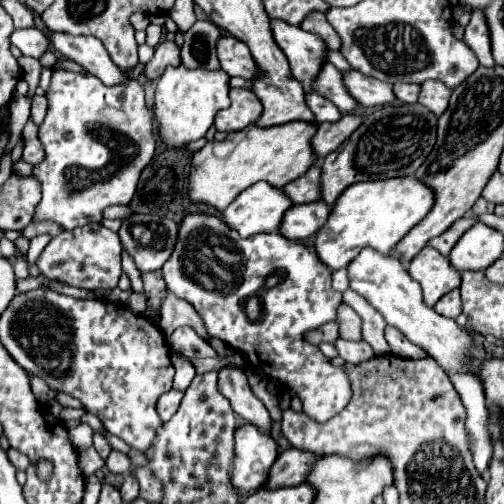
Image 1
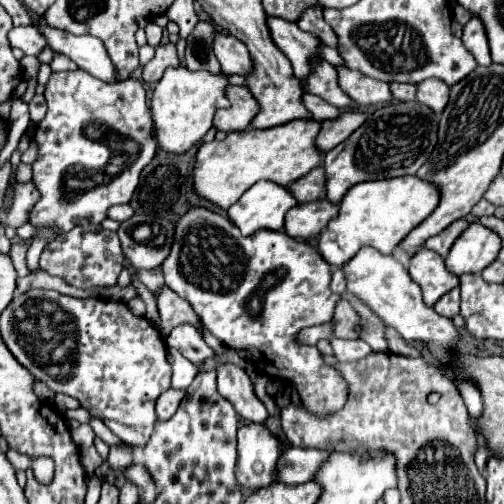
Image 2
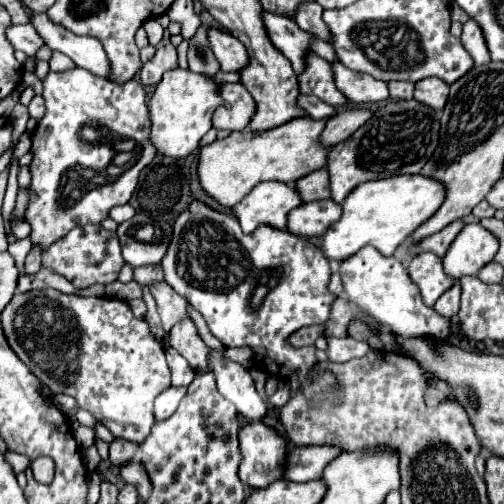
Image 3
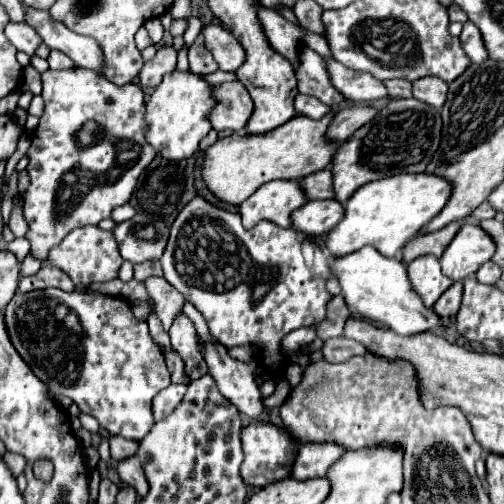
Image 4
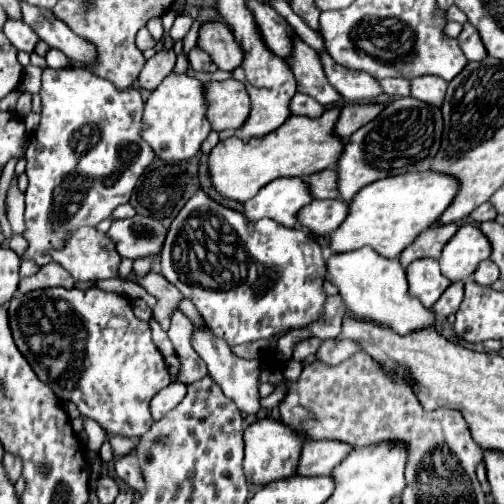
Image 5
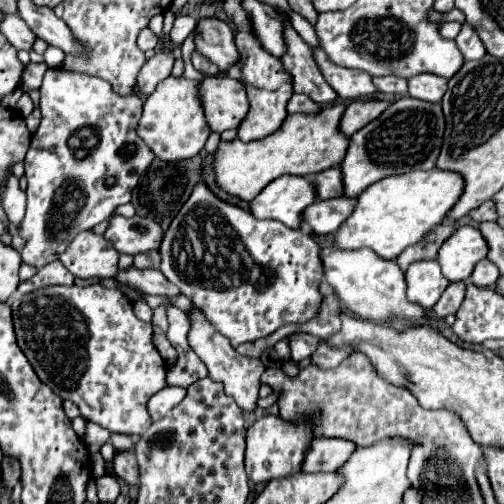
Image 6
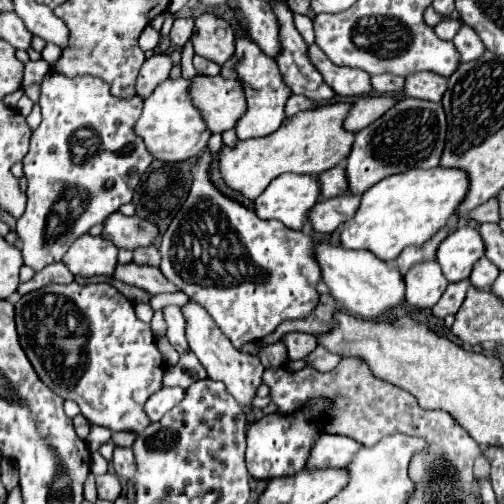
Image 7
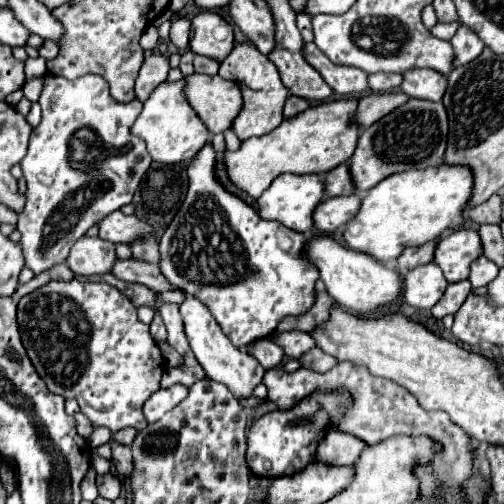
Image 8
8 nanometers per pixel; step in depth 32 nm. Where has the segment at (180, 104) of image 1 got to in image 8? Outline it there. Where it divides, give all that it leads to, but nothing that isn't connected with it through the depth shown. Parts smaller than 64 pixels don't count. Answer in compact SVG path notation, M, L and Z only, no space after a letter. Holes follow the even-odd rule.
M184 78L176 82L162 82L144 102L144 110L132 126L132 132L146 142L150 156L162 164L192 160L212 136L204 122L194 112L194 108L188 104L184 96L184 86L186 86Z

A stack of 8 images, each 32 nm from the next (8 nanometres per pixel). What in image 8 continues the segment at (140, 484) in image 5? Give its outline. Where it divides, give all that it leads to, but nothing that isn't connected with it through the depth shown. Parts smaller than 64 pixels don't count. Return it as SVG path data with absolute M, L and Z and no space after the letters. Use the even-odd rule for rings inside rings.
M110 442L110 444L112 444L112 464L114 464L116 472L128 478L132 474L132 452L130 452L130 448L116 444L116 442Z

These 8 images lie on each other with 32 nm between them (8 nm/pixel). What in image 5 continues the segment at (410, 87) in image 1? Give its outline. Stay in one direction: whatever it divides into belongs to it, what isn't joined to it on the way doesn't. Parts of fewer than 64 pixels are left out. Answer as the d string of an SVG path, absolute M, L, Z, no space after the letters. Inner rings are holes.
M404 78L380 80L380 84L388 96L410 96L410 82Z

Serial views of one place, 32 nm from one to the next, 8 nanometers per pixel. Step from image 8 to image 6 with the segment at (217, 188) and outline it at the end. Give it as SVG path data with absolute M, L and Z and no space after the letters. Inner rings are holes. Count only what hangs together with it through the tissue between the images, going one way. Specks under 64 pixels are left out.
M204 182L196 184L192 196L166 230L160 256L160 272L176 284L198 310L204 312L216 332L226 336L234 348L244 342L270 336L284 324L308 322L320 312L324 296L318 286L324 278L324 266L320 246L314 238L304 234L300 228L292 230L284 228L284 224L276 220L256 220L254 216L248 216L246 210L218 200Z

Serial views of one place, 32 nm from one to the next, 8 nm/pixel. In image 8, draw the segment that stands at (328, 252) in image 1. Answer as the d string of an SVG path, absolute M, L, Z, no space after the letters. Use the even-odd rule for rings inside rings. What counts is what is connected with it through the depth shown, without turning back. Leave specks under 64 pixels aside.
M436 166L436 168L422 168L422 170L408 170L400 174L392 174L384 178L380 184L370 188L364 198L358 214L344 226L344 242L348 248L358 252L368 252L376 256L382 264L388 260L396 260L400 252L408 246L422 246L428 240L438 238L440 234L452 230L452 226L460 226L464 222L464 208L472 194L472 172L464 166Z

